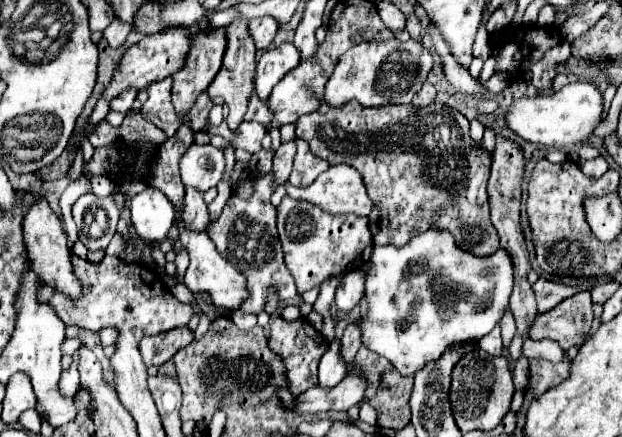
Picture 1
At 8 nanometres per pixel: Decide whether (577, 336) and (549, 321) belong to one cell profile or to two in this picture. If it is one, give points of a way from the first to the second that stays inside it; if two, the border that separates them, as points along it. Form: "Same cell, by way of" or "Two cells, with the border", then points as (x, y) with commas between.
Same cell, by way of (565, 328)

